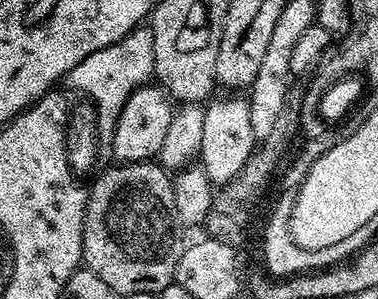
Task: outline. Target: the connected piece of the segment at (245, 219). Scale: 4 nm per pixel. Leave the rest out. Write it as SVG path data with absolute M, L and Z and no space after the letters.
M291 87L286 93L286 105L284 110L280 114L280 118L276 122L276 126L272 130L272 134L268 134L266 139L261 141L255 147L254 153L248 158L248 162L244 162L244 166L240 170L240 174L235 180L231 180L229 184L225 185L215 195L214 203L218 205L215 208L214 205L210 206L210 213L213 214L214 220L207 217L204 225L205 231L214 228L213 232L210 233L212 236L218 232L216 240L225 240L227 244L231 240L238 240L238 232L242 232L242 228L247 231L251 231L252 220L250 215L254 212L254 203L262 196L262 191L270 184L270 179L274 176L274 171L278 168L278 163L282 160L282 155L286 152L286 147L294 140L294 135L298 132L298 111L302 108L302 98L304 102L304 92L301 88Z

